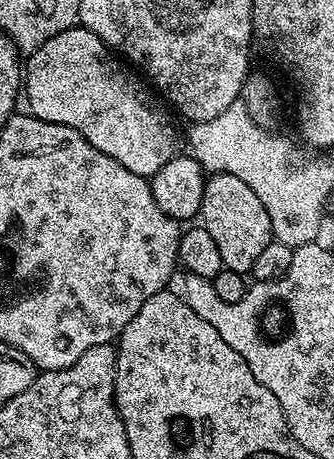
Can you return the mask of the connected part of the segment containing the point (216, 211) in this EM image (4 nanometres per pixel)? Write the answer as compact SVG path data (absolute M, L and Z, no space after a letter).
M213 173L205 180L204 198L198 217L218 246L225 269L243 275L251 274L259 253L274 240L270 215L266 215L262 199L258 199L258 195L250 191L250 186L238 179L238 175Z

